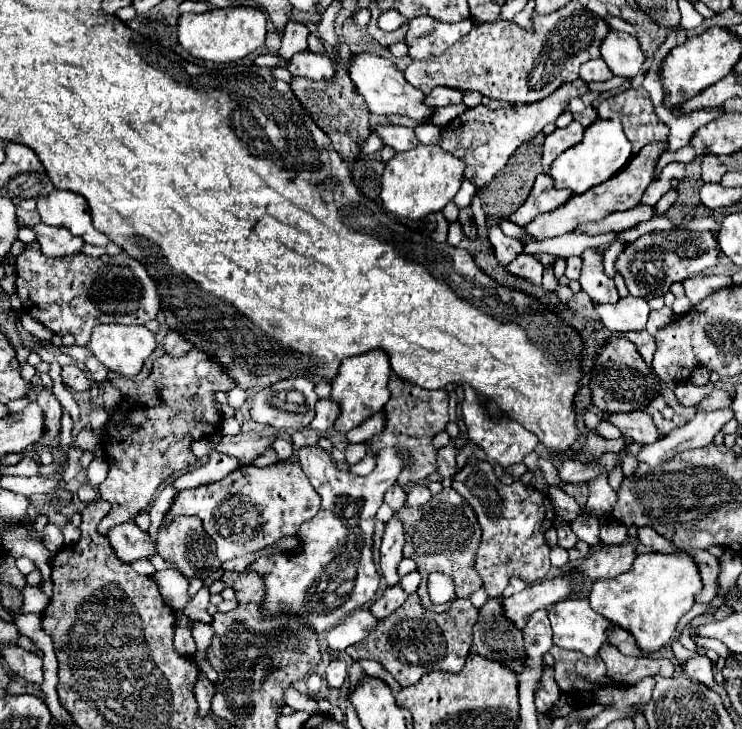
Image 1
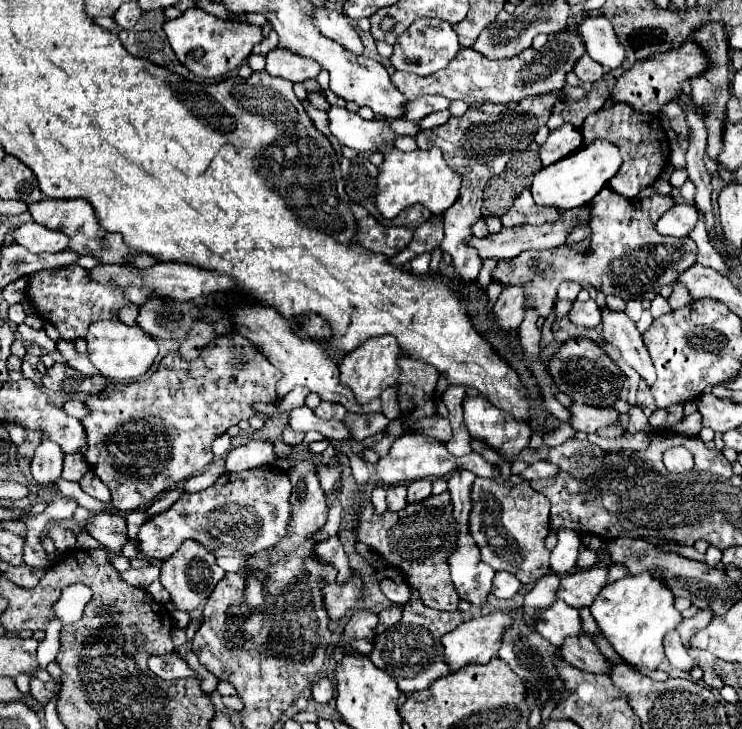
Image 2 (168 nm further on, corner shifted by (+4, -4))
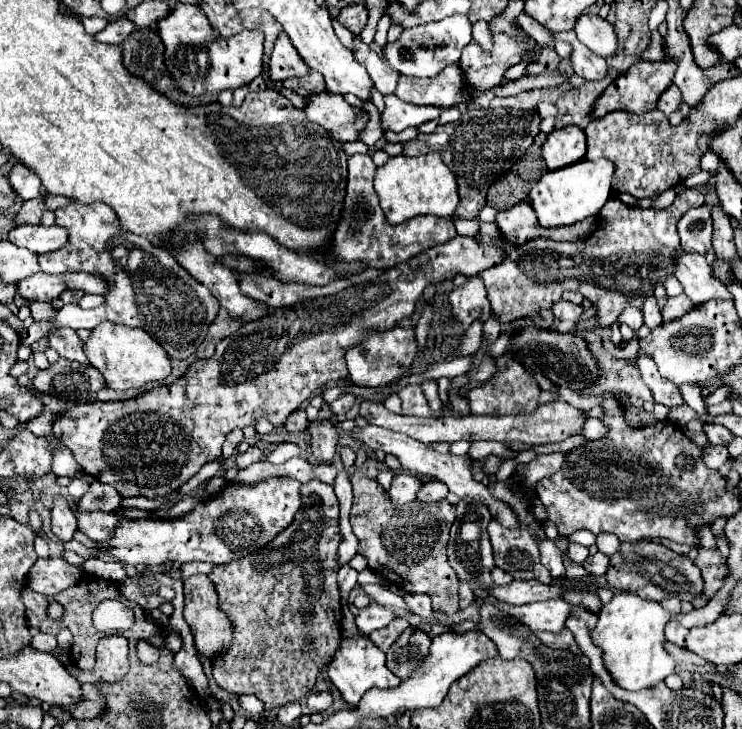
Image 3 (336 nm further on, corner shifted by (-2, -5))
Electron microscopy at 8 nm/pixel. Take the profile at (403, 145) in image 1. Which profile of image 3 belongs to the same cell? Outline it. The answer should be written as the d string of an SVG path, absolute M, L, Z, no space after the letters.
M330 92L310 96L306 100L304 112L310 122L326 128L340 142L360 140L360 132L370 120L366 110L352 106L340 94Z

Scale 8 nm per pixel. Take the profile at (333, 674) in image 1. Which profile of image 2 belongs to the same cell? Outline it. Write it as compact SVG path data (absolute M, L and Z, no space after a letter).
M320 677L320 679L314 681L314 685L312 685L312 699L316 703L322 703L322 705L328 703L332 699L332 693L334 693L332 683L326 677Z

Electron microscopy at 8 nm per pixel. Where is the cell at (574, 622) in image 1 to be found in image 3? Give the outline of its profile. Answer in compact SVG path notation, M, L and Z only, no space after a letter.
M544 600L514 606L510 614L534 632L562 632L566 628L570 610L572 606L566 600Z

